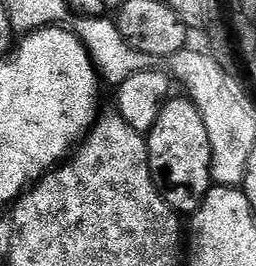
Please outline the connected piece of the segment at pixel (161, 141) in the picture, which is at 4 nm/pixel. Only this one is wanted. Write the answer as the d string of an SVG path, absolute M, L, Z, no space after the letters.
M189 97L171 98L163 106L160 122L149 132L150 168L154 184L166 196L166 203L179 216L190 217L202 207L202 202L212 190L213 151L208 128L200 109Z

